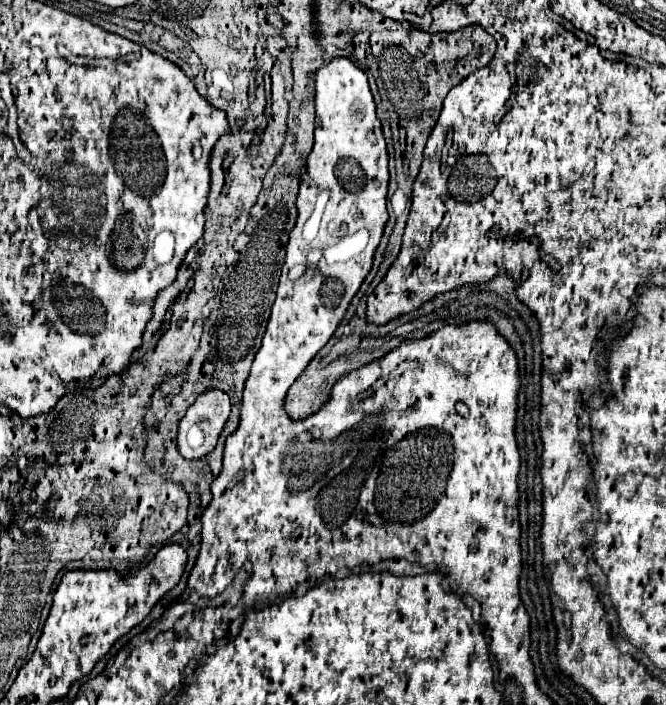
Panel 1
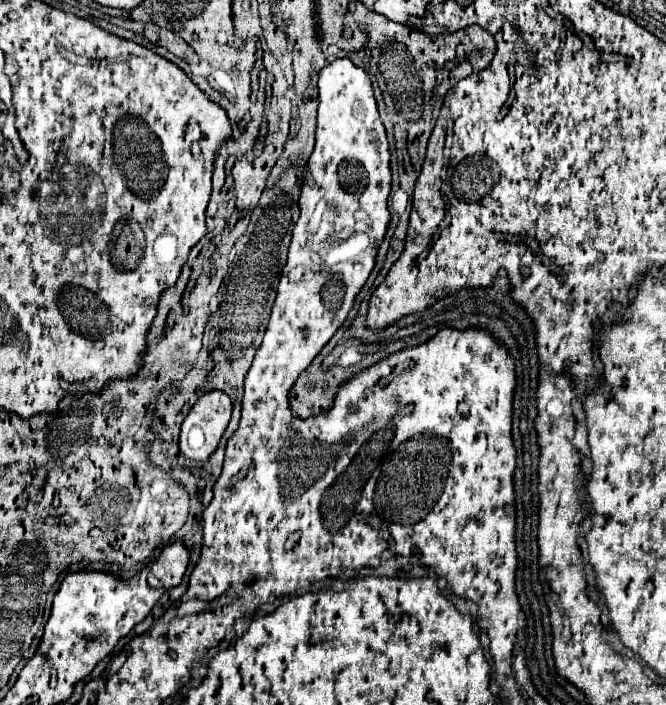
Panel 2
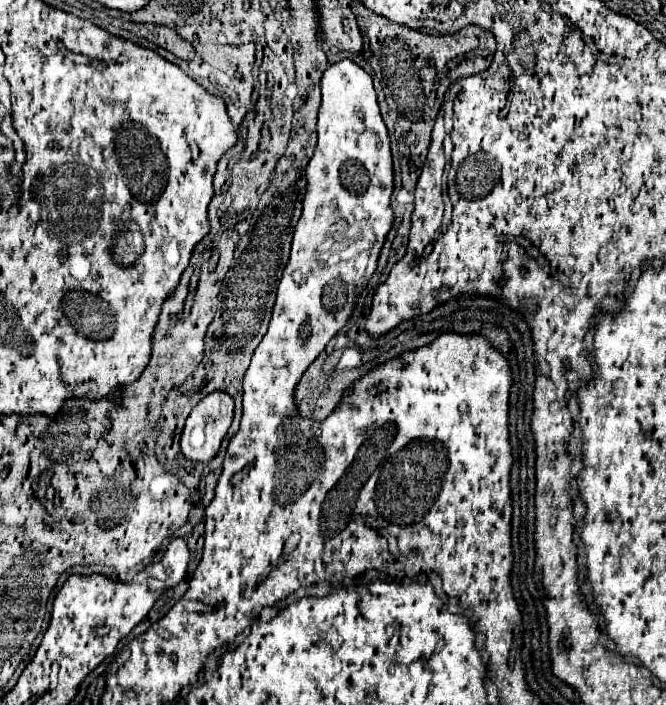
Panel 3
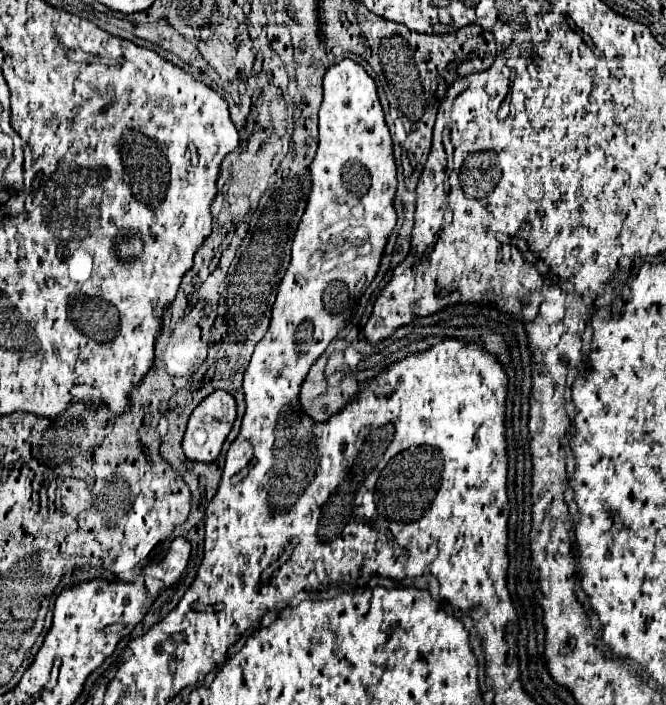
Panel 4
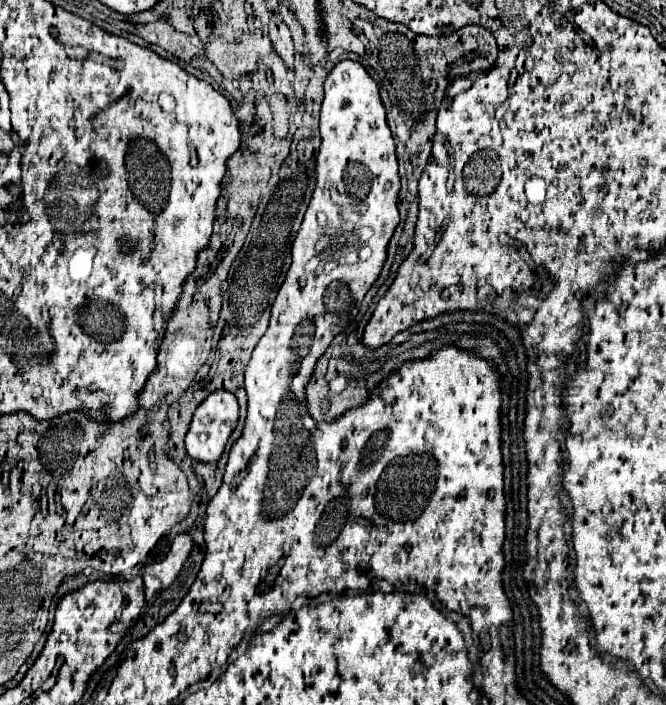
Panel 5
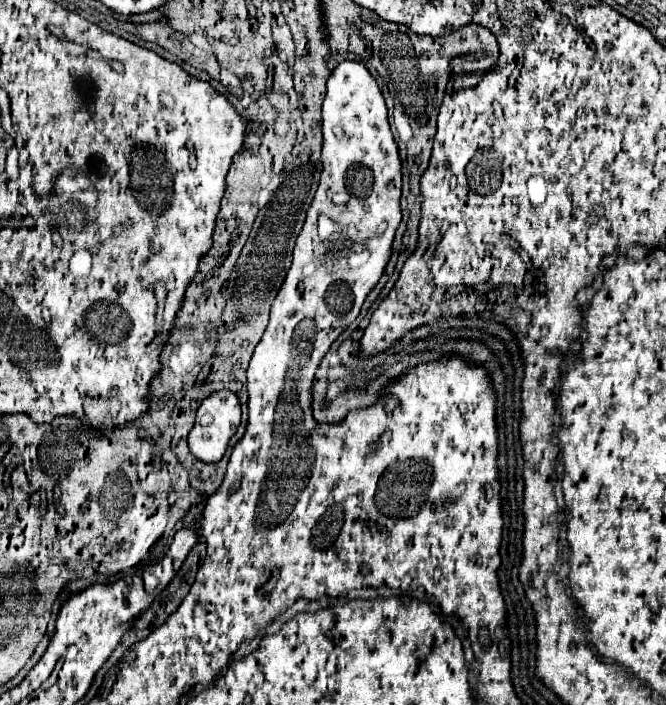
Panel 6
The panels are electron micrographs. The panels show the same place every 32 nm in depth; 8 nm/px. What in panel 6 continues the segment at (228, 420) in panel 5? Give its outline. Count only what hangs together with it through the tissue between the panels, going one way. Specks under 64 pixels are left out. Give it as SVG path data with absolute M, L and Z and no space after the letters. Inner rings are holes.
M218 390L218 392L212 392L198 408L196 412L196 424L188 436L188 446L190 446L190 452L202 460L202 462L220 462L226 448L228 448L228 442L230 438L236 434L238 426L240 426L240 416L242 416L242 410L240 410L240 402L238 402L238 396L230 390Z

